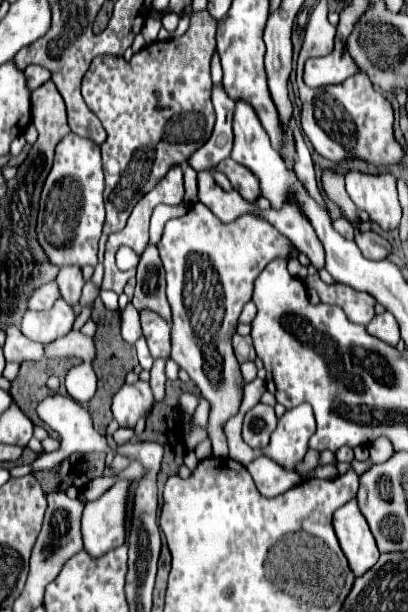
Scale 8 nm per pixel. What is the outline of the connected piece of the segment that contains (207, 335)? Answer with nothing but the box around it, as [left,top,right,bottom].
[159,202,291,458]

